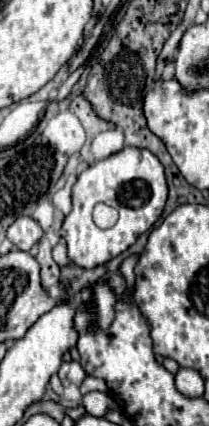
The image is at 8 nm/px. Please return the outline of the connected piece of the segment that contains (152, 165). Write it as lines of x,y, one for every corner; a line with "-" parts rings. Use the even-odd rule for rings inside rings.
124,147
118,153
92,163
86,171
78,175
78,181
72,187
72,213
64,219
64,239
68,245
68,259
84,269
94,269
110,261
128,249
136,237
148,231
154,221
162,215
164,203
168,197
168,185
164,177
164,167
156,155
148,149
-
96,203
106,203
118,207
120,221
110,229
100,229
92,221
92,207

